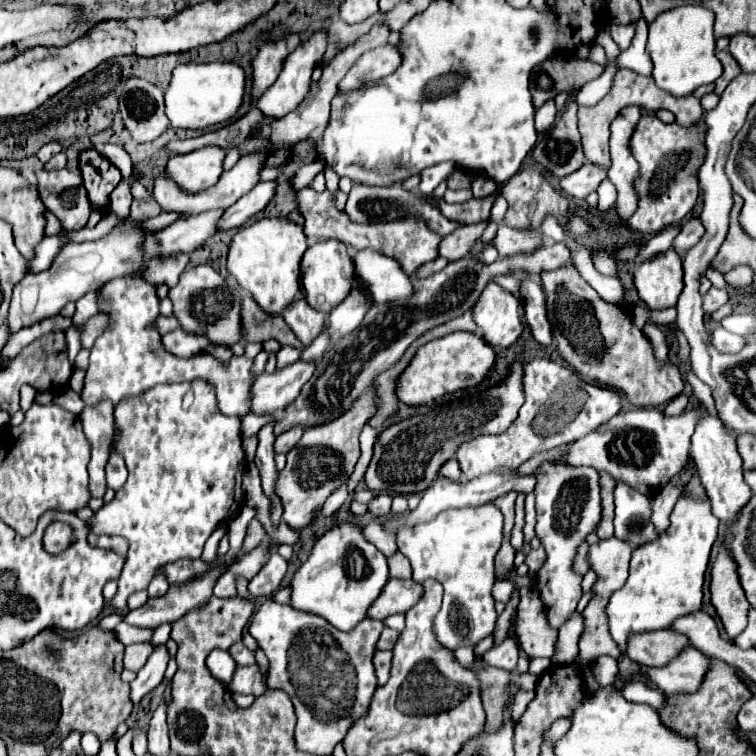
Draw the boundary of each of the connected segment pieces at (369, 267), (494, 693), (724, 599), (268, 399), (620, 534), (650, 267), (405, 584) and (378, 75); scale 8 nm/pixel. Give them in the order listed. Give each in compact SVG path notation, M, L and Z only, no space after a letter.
M370 249L356 253L352 259L356 277L370 293L372 303L386 303L414 293L408 275L394 259Z
M490 667L478 669L476 677L480 681L480 697L486 711L486 729L498 729L498 725L502 725L502 709L506 705L508 681L516 681L518 685L522 685L522 689L534 689L538 683L538 677L532 673L524 673L520 677L518 673L506 673L504 669Z
M722 549L710 571L710 595L712 605L728 633L730 639L736 639L748 623L750 603L744 597L744 591L738 583L738 573L734 569L732 557Z
M296 361L274 373L262 373L254 383L254 413L278 413L290 405L312 377L316 361Z
M616 485L616 519L614 519L614 537L640 547L658 539L656 527L652 523L652 499L626 489L626 485Z
M674 249L658 253L642 261L634 271L634 285L638 297L652 309L676 307L684 289L682 259Z
M390 577L384 585L382 593L376 597L374 605L368 609L368 617L376 621L384 621L388 615L406 613L418 599L422 597L422 585L412 579L396 579Z
M382 45L372 51L366 51L346 73L346 77L338 83L338 93L348 93L360 89L368 81L378 81L388 77L400 65L400 53L396 45Z

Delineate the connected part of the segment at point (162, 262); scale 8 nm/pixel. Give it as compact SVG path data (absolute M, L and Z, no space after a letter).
M128 217L128 219L120 221L106 237L102 237L98 241L66 245L56 255L50 269L46 269L38 275L26 275L14 287L10 313L8 313L10 331L16 333L24 327L30 327L32 323L46 319L46 317L58 315L66 303L78 301L80 297L84 297L90 291L98 291L106 281L116 279L116 277L140 277L140 279L148 281L150 285L174 287L180 279L180 273L186 269L190 259L186 253L176 253L170 257L144 259L142 245L152 235L156 235L156 231L146 231L142 227L142 221Z

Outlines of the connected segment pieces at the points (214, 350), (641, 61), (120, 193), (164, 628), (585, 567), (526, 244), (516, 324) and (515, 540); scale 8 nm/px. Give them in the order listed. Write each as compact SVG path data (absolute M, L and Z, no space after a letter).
M207 346L203 349L204 353L211 354L223 363L226 363L233 355L233 352L224 346Z
M644 17L636 21L636 35L626 51L618 57L618 67L628 67L634 73L650 75L650 57L646 53L646 41L648 41L648 23Z
M134 177L122 179L118 183L118 187L112 191L110 195L110 209L112 213L116 213L120 219L130 215L130 203L132 203L132 195L130 195L130 183L134 181Z
M160 625L160 627L156 627L154 629L154 637L148 641L152 647L154 645L160 645L160 643L166 643L168 639L170 639L170 631L172 631L172 627L170 625Z
M584 541L584 543L580 545L580 549L578 549L578 555L576 555L576 563L574 563L574 571L576 571L576 573L582 573L582 575L586 575L586 573L590 571L588 549L590 549L590 545Z
M508 225L498 227L498 235L494 239L494 247L498 249L500 257L512 255L528 255L534 253L544 243L542 235L534 229L514 229Z
M490 283L476 305L472 319L490 347L510 347L522 333L522 307L516 295Z
M524 495L516 497L516 525L512 529L512 547L518 551L524 545Z

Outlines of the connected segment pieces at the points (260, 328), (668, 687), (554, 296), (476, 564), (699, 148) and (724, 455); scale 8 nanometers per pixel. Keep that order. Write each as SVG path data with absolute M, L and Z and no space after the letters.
M248 293L242 299L242 323L246 325L246 341L266 341L278 339L282 345L302 347L302 343L294 337L292 329L282 321L280 315L266 313Z
M696 647L684 649L670 665L648 669L648 677L666 693L696 693L710 669L710 659Z
M574 267L542 271L542 289L546 295L548 319L558 353L582 377L600 381L600 385L620 389L634 407L660 407L672 401L684 389L678 367L658 363L646 335L632 323L626 309L606 303Z
M492 503L484 507L444 509L434 521L398 527L398 537L398 549L408 557L414 579L436 579L444 587L442 609L432 627L438 643L448 651L456 651L460 647L474 647L492 635L498 615L490 591L496 581L494 555L502 543L502 513Z
M644 115L630 141L630 151L638 161L638 177L634 189L638 193L638 209L626 219L626 227L642 235L654 235L664 227L684 219L696 205L700 195L698 171L706 159L706 125L704 121L686 127L680 123L662 123L656 115Z
M698 403L696 409L700 411L700 419L696 425L696 433L692 437L690 457L696 463L702 487L706 489L706 495L712 501L712 513L720 521L730 525L736 519L742 505L746 505L746 501L752 497L752 491L742 479L742 459L736 451L734 437L728 433L728 429L722 425L722 421L718 417L708 413L708 409L702 403Z

